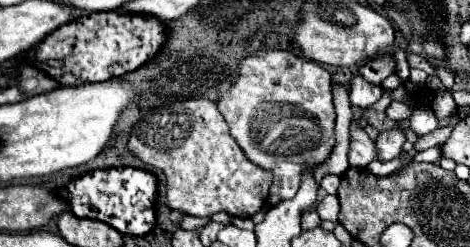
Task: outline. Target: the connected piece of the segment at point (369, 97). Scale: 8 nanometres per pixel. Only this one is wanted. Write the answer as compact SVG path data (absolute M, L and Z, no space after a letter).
M357 75L353 81L351 81L351 93L349 93L349 99L353 105L357 105L359 109L369 109L373 103L377 103L381 99L383 91L377 87L377 85L371 85L367 83L361 75Z

